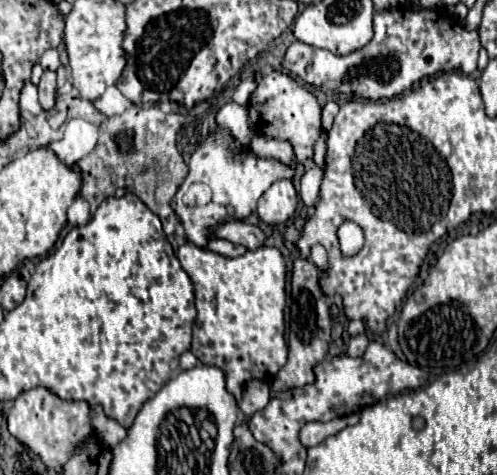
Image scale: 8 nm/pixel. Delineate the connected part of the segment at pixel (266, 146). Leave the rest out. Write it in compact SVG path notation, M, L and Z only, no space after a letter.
M255 134L252 138L252 144L250 144L252 152L254 154L260 154L260 158L276 158L284 164L292 166L296 170L293 183L298 190L300 187L300 179L305 172L299 171L294 161L294 150L292 150L292 144L290 142L282 142L282 140L276 140L276 138L266 138L262 134Z

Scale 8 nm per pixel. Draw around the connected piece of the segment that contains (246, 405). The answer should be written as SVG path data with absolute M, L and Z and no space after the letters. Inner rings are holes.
M248 380L242 392L242 400L240 400L240 410L246 416L252 416L256 410L264 408L270 400L270 388L264 380Z

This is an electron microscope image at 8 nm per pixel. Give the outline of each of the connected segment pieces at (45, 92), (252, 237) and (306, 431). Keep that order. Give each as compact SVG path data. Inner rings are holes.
M46 70L42 74L40 84L38 84L38 92L40 92L42 110L52 110L54 108L54 100L56 100L56 72Z
M238 220L218 226L216 236L226 238L232 244L242 244L248 250L258 250L266 240L266 234L258 226L248 224L248 222L238 222Z
M350 414L350 416L343 416L330 420L330 422L308 422L300 430L300 442L306 448L320 444L324 438L340 432L346 426L355 425L359 422L359 414Z

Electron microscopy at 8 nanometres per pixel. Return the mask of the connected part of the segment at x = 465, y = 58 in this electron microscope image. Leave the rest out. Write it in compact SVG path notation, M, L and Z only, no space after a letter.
M384 10L374 14L374 38L360 50L348 56L336 56L328 50L312 48L304 42L294 42L288 46L282 58L282 68L292 76L298 76L306 84L322 90L338 90L346 86L346 94L356 94L368 100L394 98L408 90L414 82L440 72L462 72L470 74L476 70L480 40L478 32L468 32L450 16L442 16L436 10Z

